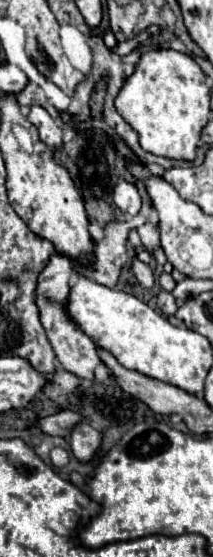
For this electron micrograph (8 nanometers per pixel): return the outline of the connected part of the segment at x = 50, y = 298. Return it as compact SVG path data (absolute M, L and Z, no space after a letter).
M54 253L50 257L50 261L46 263L46 267L42 269L42 273L38 275L38 285L36 285L36 305L40 309L40 321L42 327L46 329L48 341L60 361L60 365L82 377L82 379L94 379L94 369L96 365L100 365L100 357L96 353L96 343L70 319L66 307L68 307L68 295L70 295L70 281L74 281L76 271L74 271L74 263L58 253Z

